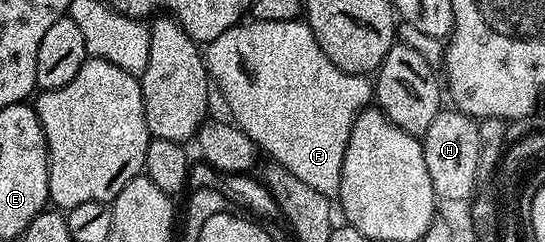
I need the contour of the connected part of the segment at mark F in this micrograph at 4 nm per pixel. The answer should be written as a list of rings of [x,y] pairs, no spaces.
[[[244,21],[206,43],[205,61],[210,81],[223,93],[227,110],[234,125],[253,139],[260,151],[267,153],[272,162],[279,162],[293,176],[298,176],[317,188],[317,192],[334,195],[341,184],[341,164],[345,160],[345,148],[349,144],[349,132],[359,111],[373,98],[373,82],[362,74],[341,72],[313,36],[306,21],[257,22]]]

